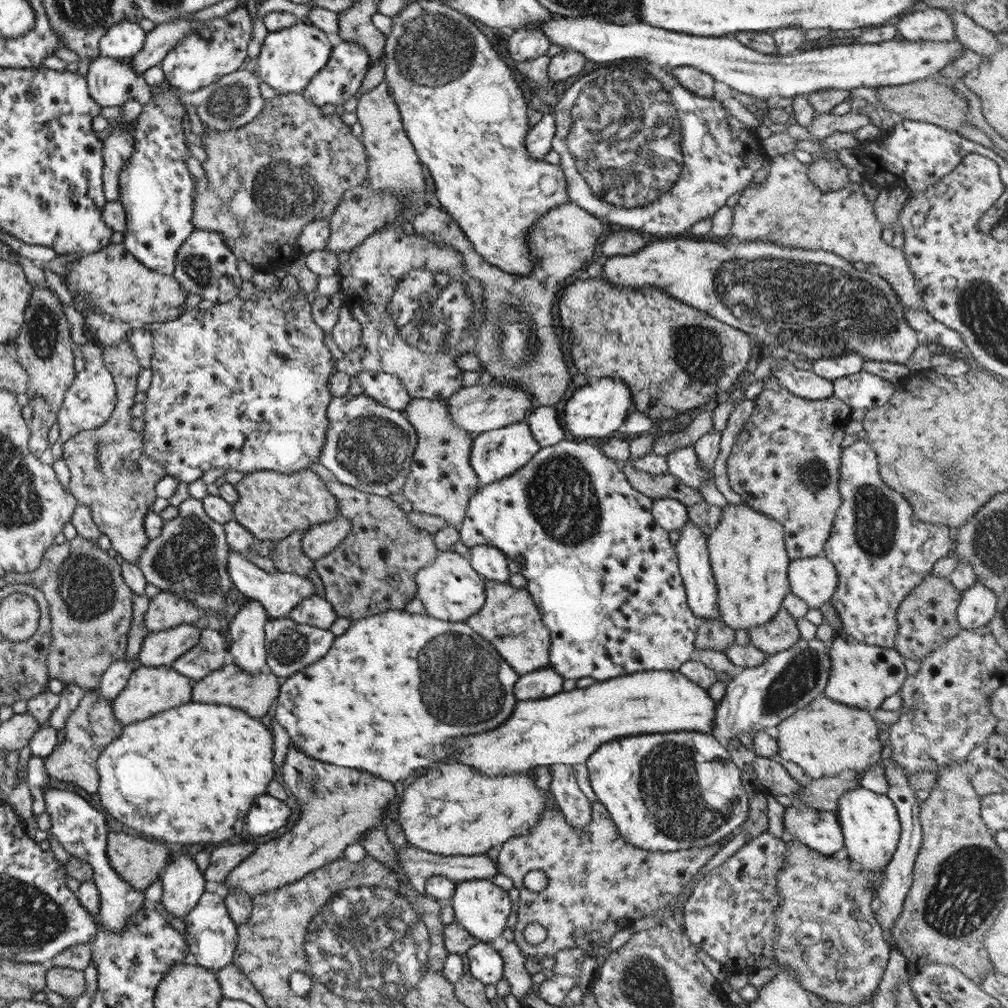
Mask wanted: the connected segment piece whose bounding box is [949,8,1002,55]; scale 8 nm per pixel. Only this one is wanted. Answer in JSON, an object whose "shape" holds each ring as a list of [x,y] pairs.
{"shape":[[[960,9],[949,10],[953,28],[955,28],[955,39],[959,40],[965,49],[972,50],[978,55],[989,55],[1001,48],[993,33],[975,24]]]}

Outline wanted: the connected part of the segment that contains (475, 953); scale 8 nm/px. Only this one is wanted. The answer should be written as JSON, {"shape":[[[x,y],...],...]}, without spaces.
{"shape":[[[477,942],[471,949],[466,951],[468,971],[486,984],[496,984],[503,977],[503,961],[498,952],[490,944]]]}

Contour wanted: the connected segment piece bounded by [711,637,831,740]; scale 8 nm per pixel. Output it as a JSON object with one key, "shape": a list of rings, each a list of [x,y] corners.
{"shape":[[[815,637],[810,640],[799,639],[787,650],[764,655],[761,664],[744,668],[725,682],[725,693],[721,700],[715,703],[711,735],[721,740],[737,739],[739,734],[749,735],[755,733],[755,731],[771,728],[771,726],[776,727],[797,709],[808,705],[815,697],[822,696],[823,688],[827,684],[829,668],[831,668],[831,659],[829,659],[829,653],[827,653],[827,643]]]}

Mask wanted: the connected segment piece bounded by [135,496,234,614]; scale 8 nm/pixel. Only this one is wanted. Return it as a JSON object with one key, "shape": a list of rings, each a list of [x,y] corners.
{"shape":[[[184,499],[177,507],[177,516],[162,526],[157,537],[147,541],[137,557],[137,568],[146,582],[159,590],[167,590],[191,602],[195,609],[219,614],[225,609],[225,594],[234,588],[227,573],[228,546],[222,525],[205,514],[202,502]]]}

